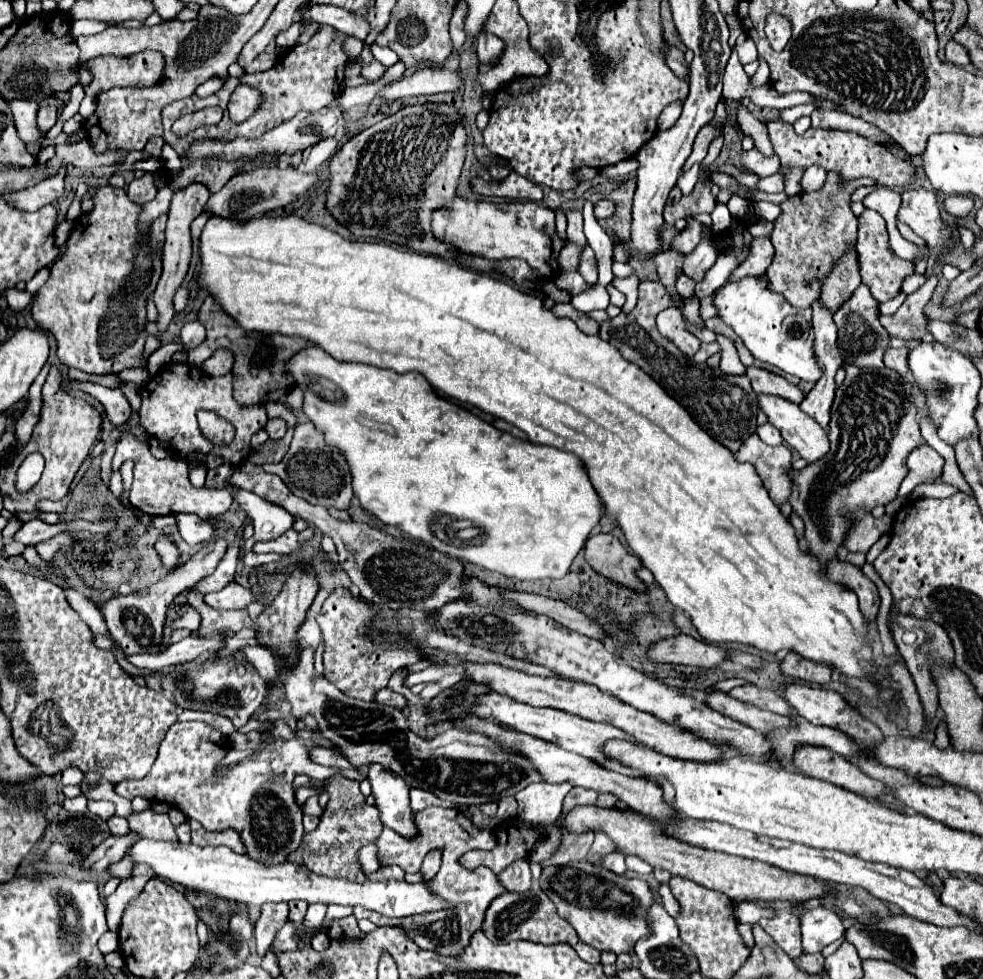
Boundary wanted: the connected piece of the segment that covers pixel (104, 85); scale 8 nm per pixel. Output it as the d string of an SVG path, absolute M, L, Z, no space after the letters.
M140 51L130 57L96 57L90 61L92 83L86 87L86 95L96 97L100 91L108 91L112 87L152 87L162 79L164 57L158 51Z

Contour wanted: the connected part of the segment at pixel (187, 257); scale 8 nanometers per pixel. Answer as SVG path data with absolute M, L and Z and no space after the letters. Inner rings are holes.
M192 183L180 191L176 191L176 195L172 195L172 203L170 203L170 217L168 217L168 223L166 223L166 243L162 247L162 263L164 263L164 271L162 271L162 277L158 281L158 287L154 291L154 303L158 307L158 327L160 327L160 333L166 331L168 323L172 321L174 317L174 307L172 307L172 299L174 299L174 293L176 289L182 285L188 269L190 269L190 261L192 261L192 235L190 235L190 223L202 213L204 209L204 203L208 201L210 193L208 189L202 185L202 183Z

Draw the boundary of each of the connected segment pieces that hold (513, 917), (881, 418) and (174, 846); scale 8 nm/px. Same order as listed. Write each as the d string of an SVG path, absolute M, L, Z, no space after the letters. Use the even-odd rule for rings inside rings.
M534 887L526 893L502 893L486 911L484 933L494 943L508 943L514 939L534 941L544 945L568 943L586 963L600 963L600 951L596 951L596 947L588 947L578 939L574 927L558 915L554 903L548 899L548 895L540 887Z
M846 365L846 381L836 389L832 405L828 431L830 451L802 471L788 471L792 479L792 495L788 501L804 519L808 549L822 565L836 557L836 549L850 527L850 521L840 513L888 505L908 475L906 457L926 443L920 435L912 389L912 383L894 369Z
M140 839L132 849L134 863L148 863L156 877L168 879L172 883L180 883L184 887L212 893L230 901L246 903L250 908L250 919L255 924L259 917L260 905L268 901L294 901L302 899L308 903L336 903L336 905L350 905L350 907L366 907L388 917L406 917L418 915L428 911L446 909L448 903L436 895L428 883L408 883L408 881L364 881L356 883L350 879L332 879L324 875L316 875L306 867L280 863L280 865L264 865L260 861L250 859L248 855L238 855L228 847L198 847L192 843L172 843L172 841L154 841L154 839Z

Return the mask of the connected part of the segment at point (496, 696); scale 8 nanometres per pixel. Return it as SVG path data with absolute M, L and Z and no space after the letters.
M488 693L488 695L478 697L478 705L488 705L492 709L492 719L496 719L496 723L510 725L516 731L524 731L526 735L536 735L538 739L548 739L550 743L556 743L556 745L564 747L566 751L584 755L586 759L592 759L594 763L600 763L610 771L642 779L640 771L632 771L632 767L624 767L618 759L612 759L612 757L604 755L604 743L610 741L610 739L622 739L622 741L636 743L636 739L632 739L632 735L628 735L626 731L620 731L618 727L612 727L610 723L588 721L588 719L580 719L580 717L576 717L572 713L566 713L566 711L542 709L542 707L526 705L526 703L516 703L514 699L508 699L506 695L500 695L500 693Z

